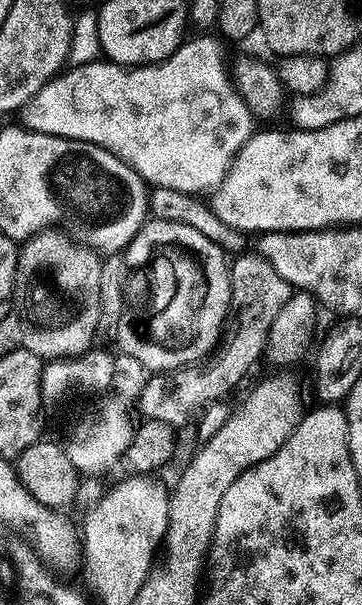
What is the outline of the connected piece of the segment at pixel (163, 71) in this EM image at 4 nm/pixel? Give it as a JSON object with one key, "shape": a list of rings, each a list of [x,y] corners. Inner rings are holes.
{"shape":[[[197,34],[194,40],[186,39],[167,59],[157,64],[122,66],[104,62],[70,67],[49,80],[25,104],[21,110],[22,125],[31,132],[99,146],[131,166],[146,185],[153,188],[194,194],[212,193],[223,182],[241,147],[253,135],[255,118],[247,102],[237,92],[237,86],[231,79],[230,65],[225,65],[222,41],[216,35],[209,35],[213,34]]]}

